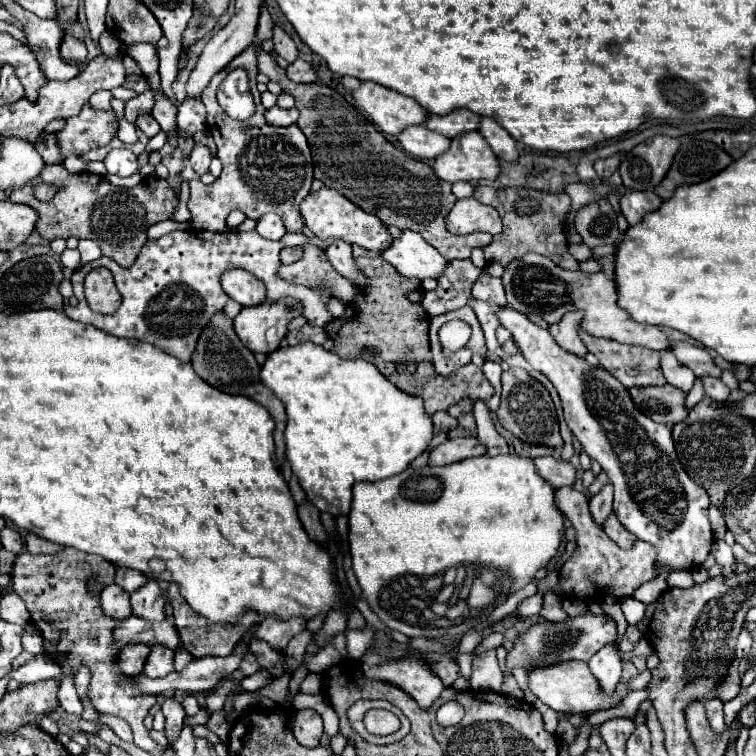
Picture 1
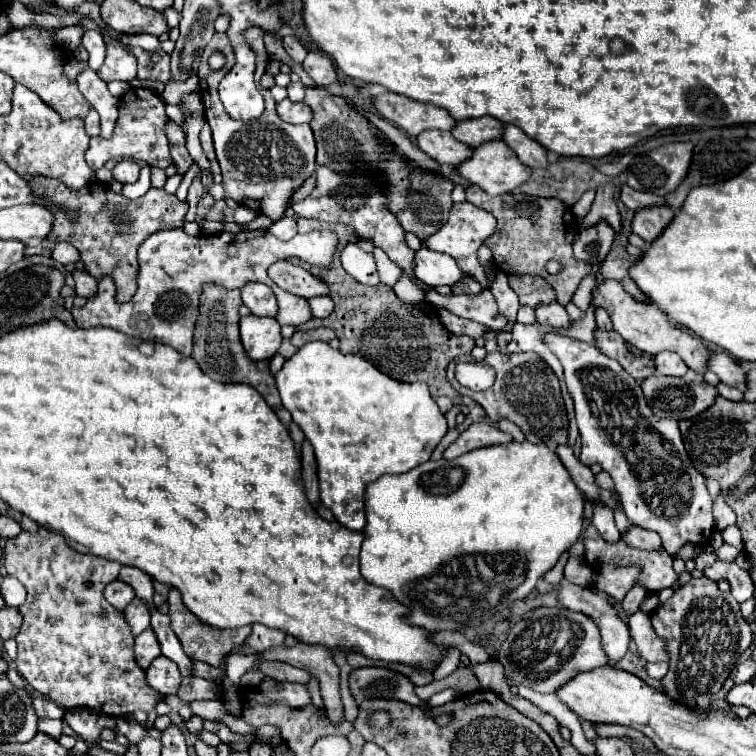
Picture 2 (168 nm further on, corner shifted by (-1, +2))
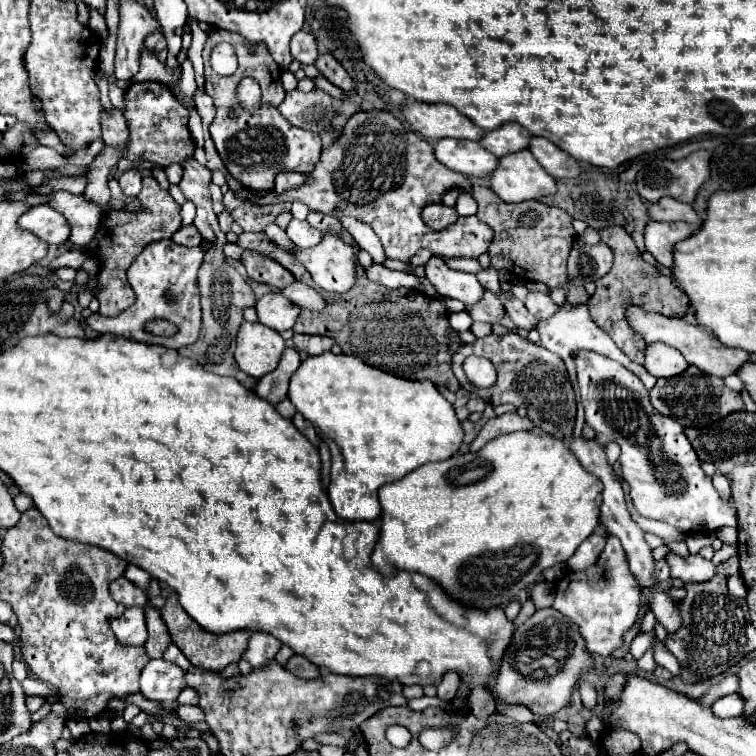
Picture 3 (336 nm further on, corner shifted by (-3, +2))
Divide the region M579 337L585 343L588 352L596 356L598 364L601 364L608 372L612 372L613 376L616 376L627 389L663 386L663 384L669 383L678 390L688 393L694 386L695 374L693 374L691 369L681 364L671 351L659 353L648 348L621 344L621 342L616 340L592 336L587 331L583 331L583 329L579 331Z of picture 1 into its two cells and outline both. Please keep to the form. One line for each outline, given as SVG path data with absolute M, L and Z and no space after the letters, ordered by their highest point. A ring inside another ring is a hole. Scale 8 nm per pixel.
M583 329L579 331L579 337L585 343L588 352L596 356L598 364L601 364L608 372L612 372L613 376L616 376L627 389L633 387L663 386L663 384L666 384L665 375L663 375L660 366L660 356L662 356L662 353L639 346L621 344L621 342L617 342L616 340L595 337L587 331L583 331Z
M664 351L662 353L662 356L660 356L660 366L663 375L665 375L666 383L675 386L675 388L685 393L691 391L696 376L691 369L681 364L671 351Z

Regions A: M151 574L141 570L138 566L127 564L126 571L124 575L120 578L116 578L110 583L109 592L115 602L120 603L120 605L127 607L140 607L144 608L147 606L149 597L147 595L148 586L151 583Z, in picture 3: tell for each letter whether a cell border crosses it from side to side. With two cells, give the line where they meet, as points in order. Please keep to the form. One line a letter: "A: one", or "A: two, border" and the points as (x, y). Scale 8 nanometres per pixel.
A: two, border (122, 575), (134, 583), (146, 591)

